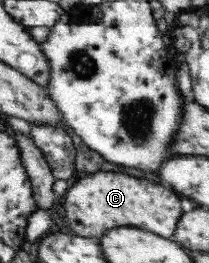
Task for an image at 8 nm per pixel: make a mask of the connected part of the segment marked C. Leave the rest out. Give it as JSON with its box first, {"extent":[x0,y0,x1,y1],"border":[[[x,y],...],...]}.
{"extent":[64,171,182,238],"border":[[[100,171],[80,175],[64,197],[65,213],[72,232],[89,238],[103,238],[116,227],[138,227],[170,237],[182,213],[178,195],[155,182],[121,172]]]}

